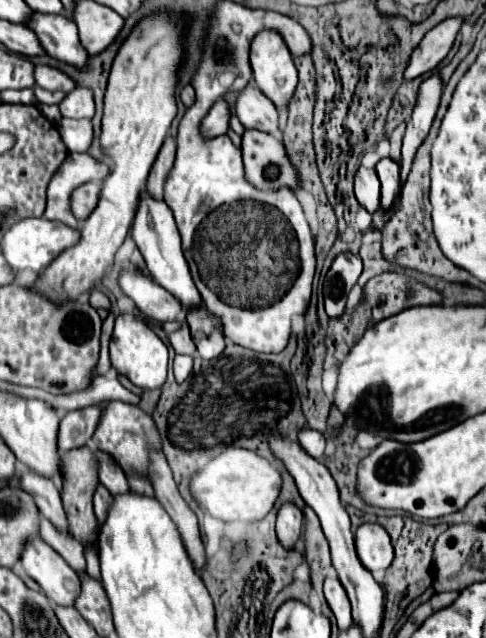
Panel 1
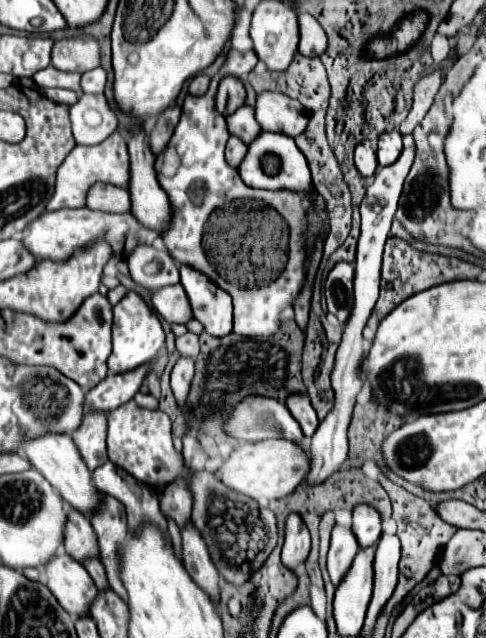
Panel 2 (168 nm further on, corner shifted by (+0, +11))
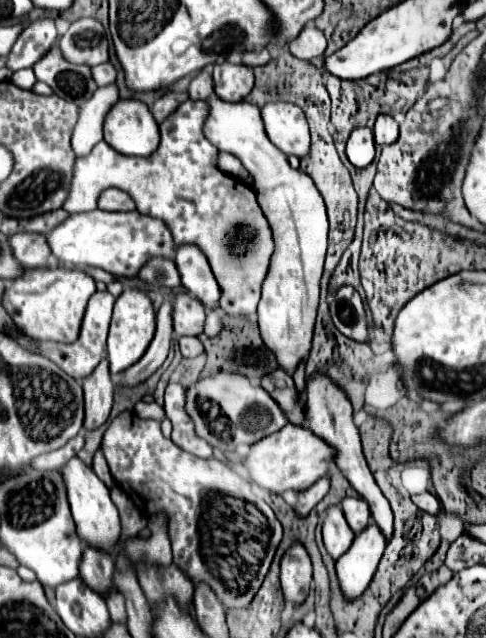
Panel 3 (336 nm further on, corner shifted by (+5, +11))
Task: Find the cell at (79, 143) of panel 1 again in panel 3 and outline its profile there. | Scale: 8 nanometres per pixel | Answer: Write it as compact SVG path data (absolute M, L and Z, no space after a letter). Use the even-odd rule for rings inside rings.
M105 85L95 91L95 95L81 105L79 121L73 131L73 151L77 157L87 157L91 149L103 141L103 119L107 111L119 101L117 85Z

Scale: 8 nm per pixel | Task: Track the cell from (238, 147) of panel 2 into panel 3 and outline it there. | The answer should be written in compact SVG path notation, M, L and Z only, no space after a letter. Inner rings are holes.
M219 153L219 169L223 173L233 175L233 177L243 179L243 181L245 181L245 177L249 177L249 171L241 165L241 161L229 153Z

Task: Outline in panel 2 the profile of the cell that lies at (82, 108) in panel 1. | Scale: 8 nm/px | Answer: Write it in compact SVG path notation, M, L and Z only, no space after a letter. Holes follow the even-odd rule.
M102 67L86 71L82 75L80 85L82 85L82 93L102 93L106 85L106 71Z

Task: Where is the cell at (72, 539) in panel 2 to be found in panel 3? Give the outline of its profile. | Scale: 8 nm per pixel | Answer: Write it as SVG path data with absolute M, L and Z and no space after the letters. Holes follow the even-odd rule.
M85 547L81 559L81 579L89 589L99 593L101 597L109 597L113 591L113 557L105 551Z

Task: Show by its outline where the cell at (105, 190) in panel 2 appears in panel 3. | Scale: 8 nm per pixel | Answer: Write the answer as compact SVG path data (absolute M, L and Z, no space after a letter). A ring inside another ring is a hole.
M107 189L99 197L99 209L103 209L103 211L135 211L135 201L121 189Z

